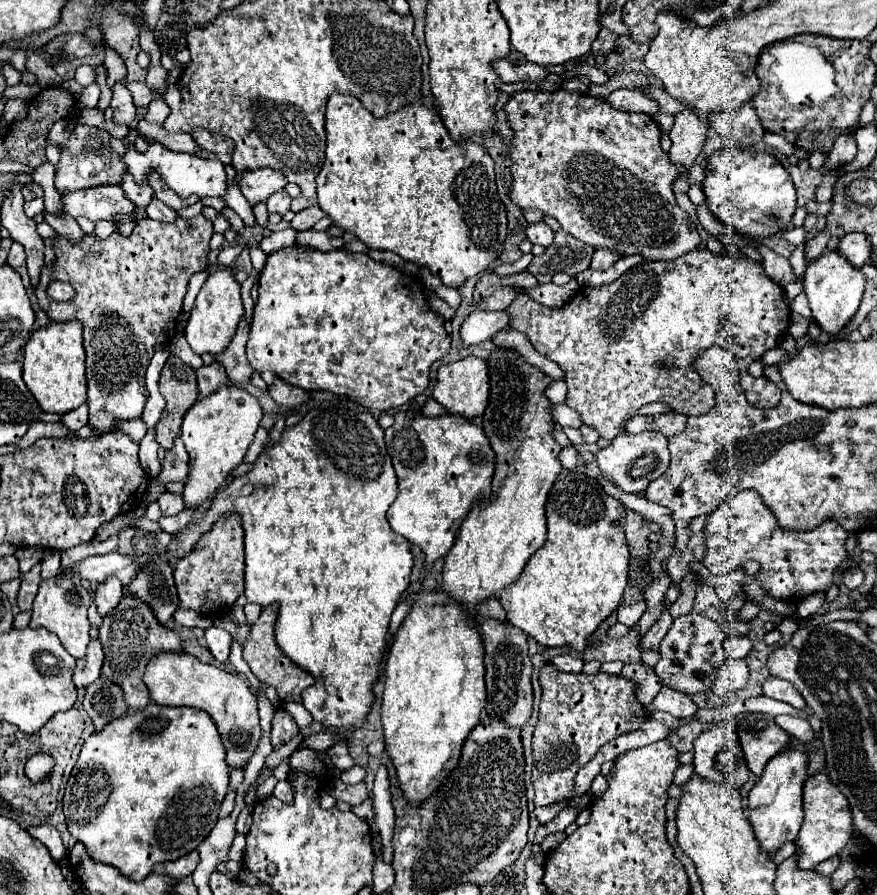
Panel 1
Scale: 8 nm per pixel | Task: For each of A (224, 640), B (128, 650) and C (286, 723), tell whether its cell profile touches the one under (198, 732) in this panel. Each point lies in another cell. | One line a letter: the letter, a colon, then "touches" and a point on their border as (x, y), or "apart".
A: apart
B: touches (139, 709)
C: apart

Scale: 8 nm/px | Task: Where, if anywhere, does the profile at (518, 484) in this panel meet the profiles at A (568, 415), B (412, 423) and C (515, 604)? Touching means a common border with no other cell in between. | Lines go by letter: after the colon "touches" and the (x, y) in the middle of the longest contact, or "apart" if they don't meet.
A: touches (551, 414)
B: touches (490, 487)
C: touches (543, 542)

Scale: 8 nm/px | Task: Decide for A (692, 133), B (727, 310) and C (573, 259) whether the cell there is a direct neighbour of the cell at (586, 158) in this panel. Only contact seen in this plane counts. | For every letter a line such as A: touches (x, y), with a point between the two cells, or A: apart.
A: touches (672, 162)
B: touches (672, 259)
C: touches (578, 239)

